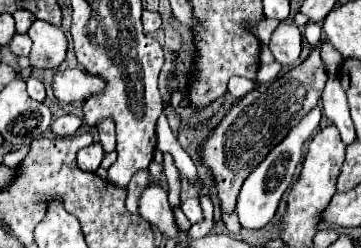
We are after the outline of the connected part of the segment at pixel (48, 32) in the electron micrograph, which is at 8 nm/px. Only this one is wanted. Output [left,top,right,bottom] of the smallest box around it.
[28,21,68,69]

